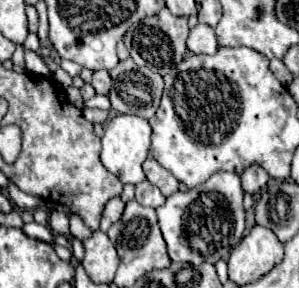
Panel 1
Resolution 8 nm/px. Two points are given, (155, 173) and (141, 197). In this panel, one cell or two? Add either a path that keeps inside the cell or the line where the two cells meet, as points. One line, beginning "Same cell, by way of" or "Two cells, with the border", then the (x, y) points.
Two cells, with the border (146, 180), (156, 185), (156, 187), (160, 189), (160, 191), (162, 192), (162, 195), (164, 195), (164, 197), (167, 198)

